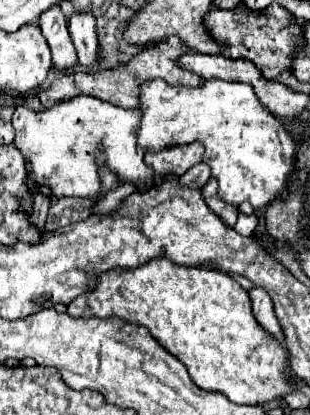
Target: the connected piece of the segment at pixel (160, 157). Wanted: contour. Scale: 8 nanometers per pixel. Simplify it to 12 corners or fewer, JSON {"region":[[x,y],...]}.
{"region":[[203,144],[171,146],[145,154],[159,184],[201,162]]}

